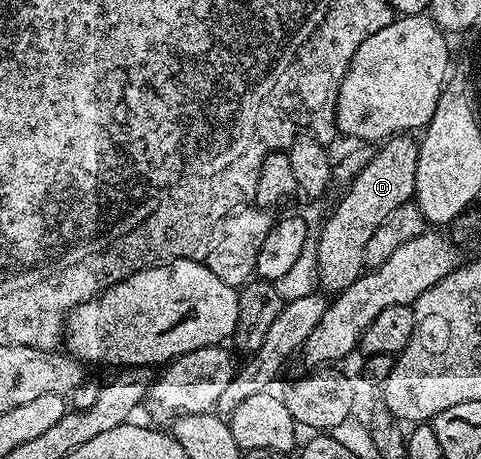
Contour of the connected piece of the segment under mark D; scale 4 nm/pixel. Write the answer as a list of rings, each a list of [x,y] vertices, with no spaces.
[[[412,134],[394,135],[386,139],[374,150],[369,164],[352,176],[345,196],[337,203],[337,208],[329,215],[329,220],[321,227],[321,237],[317,244],[317,281],[325,293],[340,293],[349,288],[366,270],[365,254],[371,233],[399,209],[399,205],[413,199],[415,189],[415,169],[417,168],[418,140]]]

